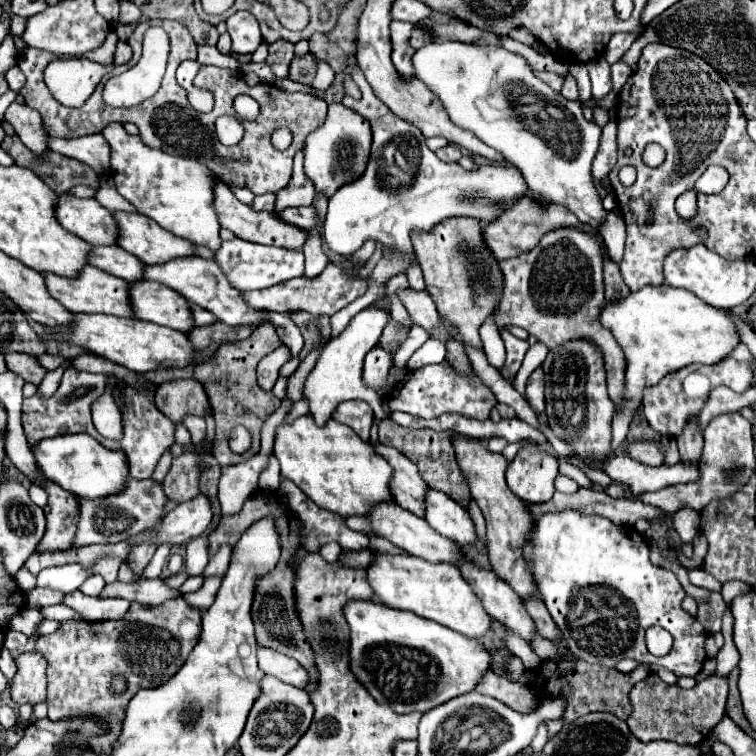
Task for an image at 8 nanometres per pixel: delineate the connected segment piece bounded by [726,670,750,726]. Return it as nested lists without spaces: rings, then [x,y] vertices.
[[[732,670],[728,676],[728,684],[730,684],[730,694],[728,694],[728,704],[726,704],[726,714],[736,722],[736,724],[748,724],[748,720],[744,718],[744,710],[742,710],[742,702],[740,702],[740,694],[738,694],[738,670]]]

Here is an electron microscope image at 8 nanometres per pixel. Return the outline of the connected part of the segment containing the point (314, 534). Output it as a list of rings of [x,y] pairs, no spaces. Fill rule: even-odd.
[[[282,480],[282,492],[290,504],[290,510],[302,520],[304,548],[316,552],[326,542],[338,542],[344,550],[368,548],[368,536],[348,528],[346,520],[328,510],[320,510],[300,488],[292,482]]]

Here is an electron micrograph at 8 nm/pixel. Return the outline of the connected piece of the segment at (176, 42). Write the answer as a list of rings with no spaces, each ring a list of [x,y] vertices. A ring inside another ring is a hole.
[[[158,20],[156,24],[164,26],[164,30],[170,36],[170,46],[172,46],[172,52],[174,52],[174,72],[176,72],[176,68],[182,60],[188,60],[188,58],[196,60],[196,44],[194,44],[190,32],[182,24],[164,22],[164,20]]]

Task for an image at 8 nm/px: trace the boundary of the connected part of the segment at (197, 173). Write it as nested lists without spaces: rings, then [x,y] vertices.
[[[112,122],[102,130],[112,148],[112,176],[118,192],[130,200],[140,214],[156,220],[164,230],[208,246],[220,248],[220,224],[212,208],[212,188],[216,176],[192,158],[176,158],[162,150],[148,148],[138,136],[130,136],[120,122]]]

